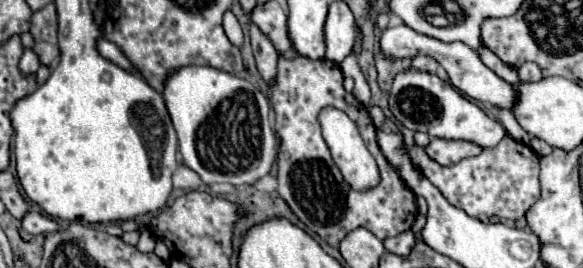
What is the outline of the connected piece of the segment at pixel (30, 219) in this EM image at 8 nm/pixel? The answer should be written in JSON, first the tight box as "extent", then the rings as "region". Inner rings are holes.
{"extent":[22,210,58,234],"region":[[[30,210],[22,218],[22,228],[30,234],[50,234],[50,232],[58,230],[58,224],[52,218],[48,218],[36,210]]]}

